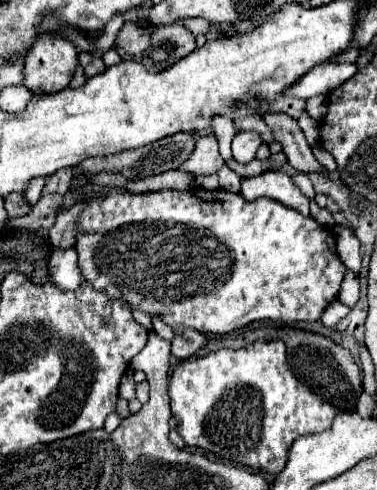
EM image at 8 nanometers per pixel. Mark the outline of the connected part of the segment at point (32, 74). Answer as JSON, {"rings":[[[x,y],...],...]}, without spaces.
{"rings":[[[40,34],[24,62],[24,86],[54,94],[64,90],[78,66],[78,50],[60,34]]]}

